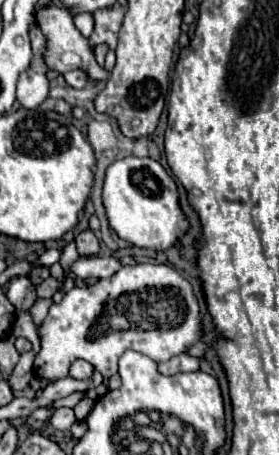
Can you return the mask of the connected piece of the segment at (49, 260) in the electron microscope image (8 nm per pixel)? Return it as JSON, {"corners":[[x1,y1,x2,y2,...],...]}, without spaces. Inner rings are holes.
{"corners":[[46,249,45,252,37,259,36,264,39,266,50,267,59,262,60,252,57,249]]}

